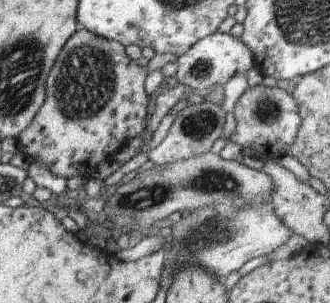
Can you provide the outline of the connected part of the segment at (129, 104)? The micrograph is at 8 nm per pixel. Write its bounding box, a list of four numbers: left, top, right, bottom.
[16,27,148,179]

